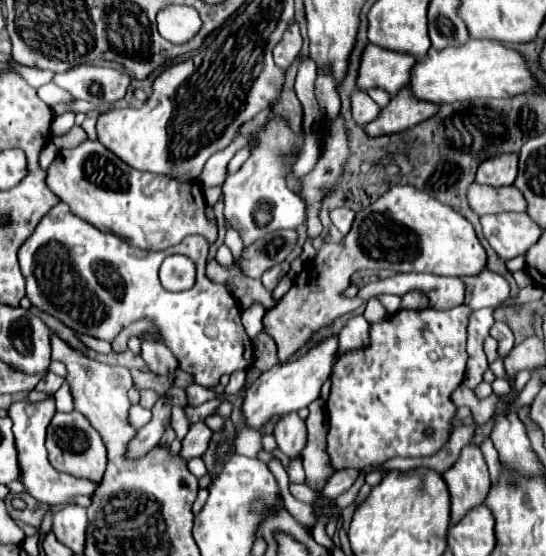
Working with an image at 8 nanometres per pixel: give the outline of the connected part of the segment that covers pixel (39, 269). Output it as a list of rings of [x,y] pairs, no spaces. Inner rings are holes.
[[[60,202],[40,220],[34,234],[22,244],[22,248],[18,250],[18,260],[22,274],[26,276],[26,296],[40,310],[60,318],[66,326],[74,328],[78,334],[88,334],[106,342],[112,342],[114,336],[118,336],[118,332],[130,322],[148,318],[160,330],[162,344],[170,348],[172,354],[178,358],[178,368],[188,372],[194,378],[194,384],[216,388],[220,384],[222,374],[246,370],[250,368],[254,358],[252,358],[252,342],[242,326],[240,306],[236,304],[226,284],[216,284],[206,276],[208,246],[210,244],[208,240],[204,240],[204,236],[186,236],[186,240],[182,240],[178,246],[162,252],[140,250],[130,246],[126,240],[110,232],[100,232],[86,220],[76,218],[70,212],[68,204]],[[176,252],[186,252],[186,256],[190,256],[198,268],[196,284],[180,294],[164,290],[158,278],[158,270],[164,258]]]

